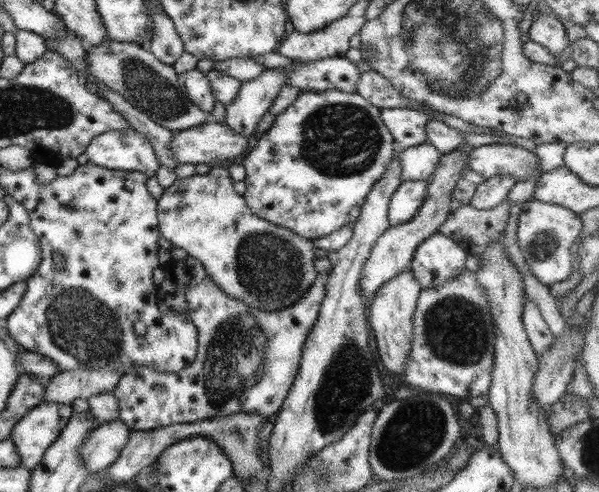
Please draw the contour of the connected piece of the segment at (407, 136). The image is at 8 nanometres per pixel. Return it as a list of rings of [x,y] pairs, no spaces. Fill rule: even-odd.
[[[409,107],[382,108],[379,114],[396,148],[404,149],[426,143],[425,125],[429,117]]]

